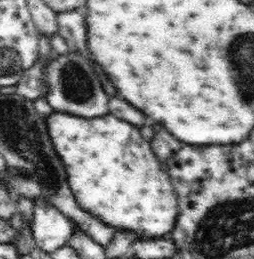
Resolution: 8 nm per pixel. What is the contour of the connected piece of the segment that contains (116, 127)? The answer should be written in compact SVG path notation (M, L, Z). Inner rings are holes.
M58 110L45 117L45 124L55 152L63 162L71 191L81 209L109 227L131 229L138 239L159 238L171 232L175 227L176 216L179 215L177 194L170 176L162 170L160 160L151 151L149 143L141 137L139 129L123 120L115 119L112 114L79 116Z

